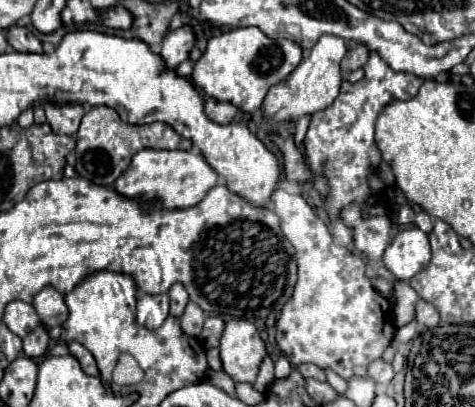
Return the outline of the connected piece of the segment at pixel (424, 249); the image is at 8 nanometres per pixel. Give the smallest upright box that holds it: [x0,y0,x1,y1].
[383,227,429,281]

